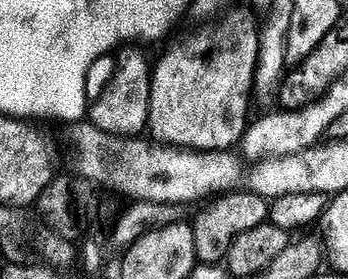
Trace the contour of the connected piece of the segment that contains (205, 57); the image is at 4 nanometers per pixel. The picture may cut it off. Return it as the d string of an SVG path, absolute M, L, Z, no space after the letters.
M217 24L211 33L200 33L197 37L189 39L185 45L176 45L160 62L155 62L152 74L152 98L150 99L150 115L148 116L147 128L152 129L151 136L159 144L175 146L179 150L203 151L203 150L235 150L244 140L244 132L250 124L248 117L248 100L252 97L252 84L257 84L259 63L259 47L261 32L252 33L252 29L221 29Z

